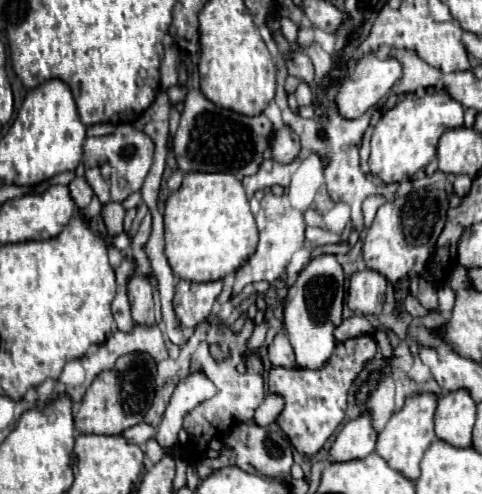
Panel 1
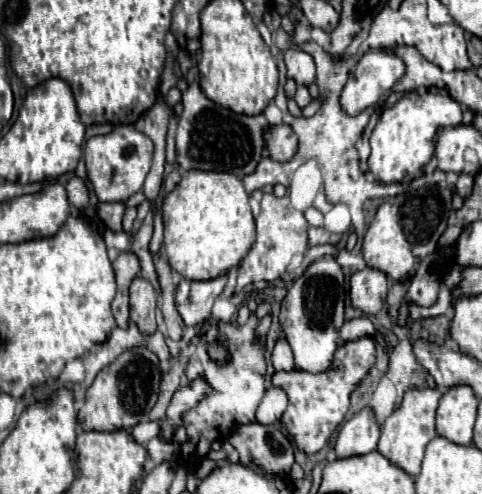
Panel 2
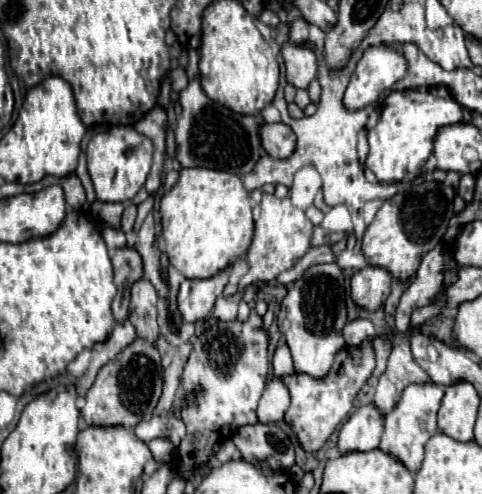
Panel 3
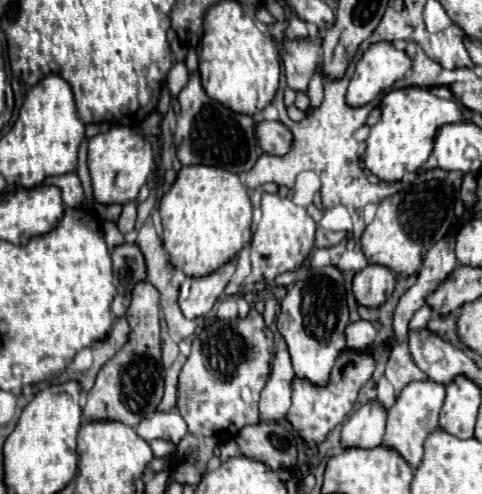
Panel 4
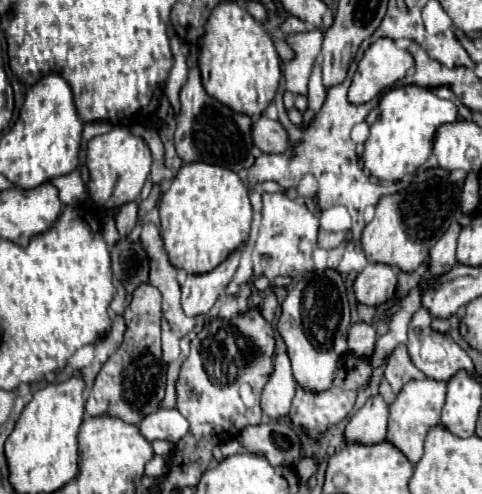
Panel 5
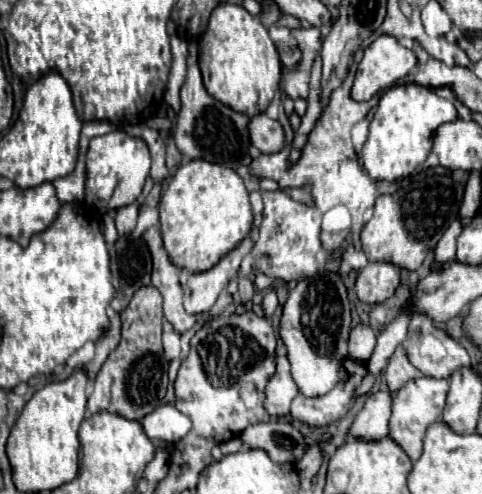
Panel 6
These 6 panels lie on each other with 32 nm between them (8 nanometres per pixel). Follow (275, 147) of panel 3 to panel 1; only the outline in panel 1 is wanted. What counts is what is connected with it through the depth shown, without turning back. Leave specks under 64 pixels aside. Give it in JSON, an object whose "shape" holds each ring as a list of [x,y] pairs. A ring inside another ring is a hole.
{"shape":[[[282,126],[270,136],[270,152],[272,152],[272,158],[280,164],[288,164],[298,156],[300,140],[292,132],[292,128]]]}

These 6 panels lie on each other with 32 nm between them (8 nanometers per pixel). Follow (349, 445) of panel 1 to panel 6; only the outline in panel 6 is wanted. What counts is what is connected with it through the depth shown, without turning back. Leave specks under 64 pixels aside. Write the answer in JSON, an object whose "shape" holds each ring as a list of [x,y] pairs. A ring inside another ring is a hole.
{"shape":[[[378,390],[370,394],[364,402],[364,408],[358,412],[350,434],[364,436],[364,440],[378,440],[388,434],[388,422],[392,414],[392,392]]]}

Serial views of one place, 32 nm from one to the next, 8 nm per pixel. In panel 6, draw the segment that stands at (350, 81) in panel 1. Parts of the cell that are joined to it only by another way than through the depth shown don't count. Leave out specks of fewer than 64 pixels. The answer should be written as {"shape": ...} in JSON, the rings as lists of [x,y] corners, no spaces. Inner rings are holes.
{"shape":[[[394,36],[376,38],[358,64],[352,86],[354,100],[370,100],[374,94],[394,86],[412,68],[416,68],[416,54],[402,46]]]}

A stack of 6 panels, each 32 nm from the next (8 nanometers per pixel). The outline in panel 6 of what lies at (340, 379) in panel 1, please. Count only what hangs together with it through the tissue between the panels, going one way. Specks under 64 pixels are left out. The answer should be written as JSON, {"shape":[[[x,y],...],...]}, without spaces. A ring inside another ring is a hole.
{"shape":[[[346,360],[342,366],[344,374],[340,384],[318,398],[306,398],[298,394],[292,400],[292,418],[306,422],[310,426],[328,426],[332,422],[338,422],[346,416],[346,412],[352,408],[352,392],[366,376],[366,366],[356,360]]]}

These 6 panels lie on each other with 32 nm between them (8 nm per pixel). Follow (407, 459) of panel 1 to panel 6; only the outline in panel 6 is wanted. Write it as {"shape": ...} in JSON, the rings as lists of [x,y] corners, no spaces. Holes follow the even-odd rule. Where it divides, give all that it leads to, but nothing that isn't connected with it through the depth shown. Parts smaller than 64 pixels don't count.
{"shape":[[[414,378],[408,380],[396,394],[394,394],[394,404],[392,404],[392,418],[390,418],[390,436],[408,452],[410,460],[418,460],[422,452],[422,438],[428,428],[428,424],[436,422],[442,418],[442,410],[446,404],[446,394],[448,394],[450,382],[446,378]]]}

